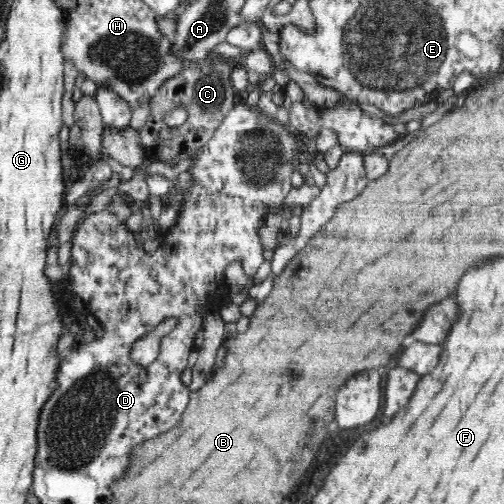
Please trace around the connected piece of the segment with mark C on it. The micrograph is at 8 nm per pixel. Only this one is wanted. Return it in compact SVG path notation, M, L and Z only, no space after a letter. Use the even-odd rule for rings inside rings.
M215 53L189 69L182 69L174 78L166 79L149 100L150 114L140 130L145 152L153 156L153 161L166 164L184 164L184 170L192 166L194 157L214 136L214 130L222 124L234 105L236 89L232 85L230 74L233 62ZM183 106L187 110L187 119L177 127L168 127L164 123L166 112Z

